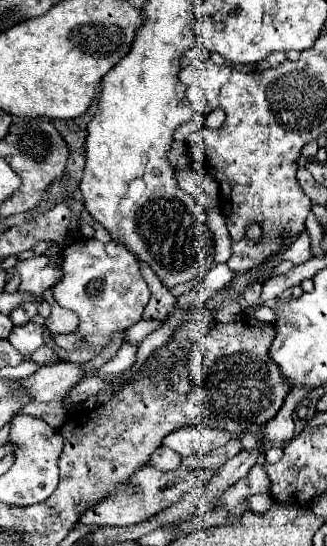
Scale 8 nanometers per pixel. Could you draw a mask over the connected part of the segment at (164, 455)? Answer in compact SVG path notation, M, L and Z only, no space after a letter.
M162 445L162 447L158 447L158 449L152 453L152 457L150 457L148 463L154 465L156 469L162 469L162 471L174 471L174 469L178 469L178 465L180 465L180 455Z

